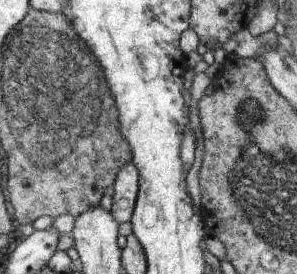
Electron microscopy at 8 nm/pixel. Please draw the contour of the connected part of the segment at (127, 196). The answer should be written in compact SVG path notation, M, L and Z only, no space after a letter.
M127 163L119 171L114 184L114 196L112 197L111 213L117 223L124 224L131 221L133 209L136 209L140 191L140 174L137 165Z

